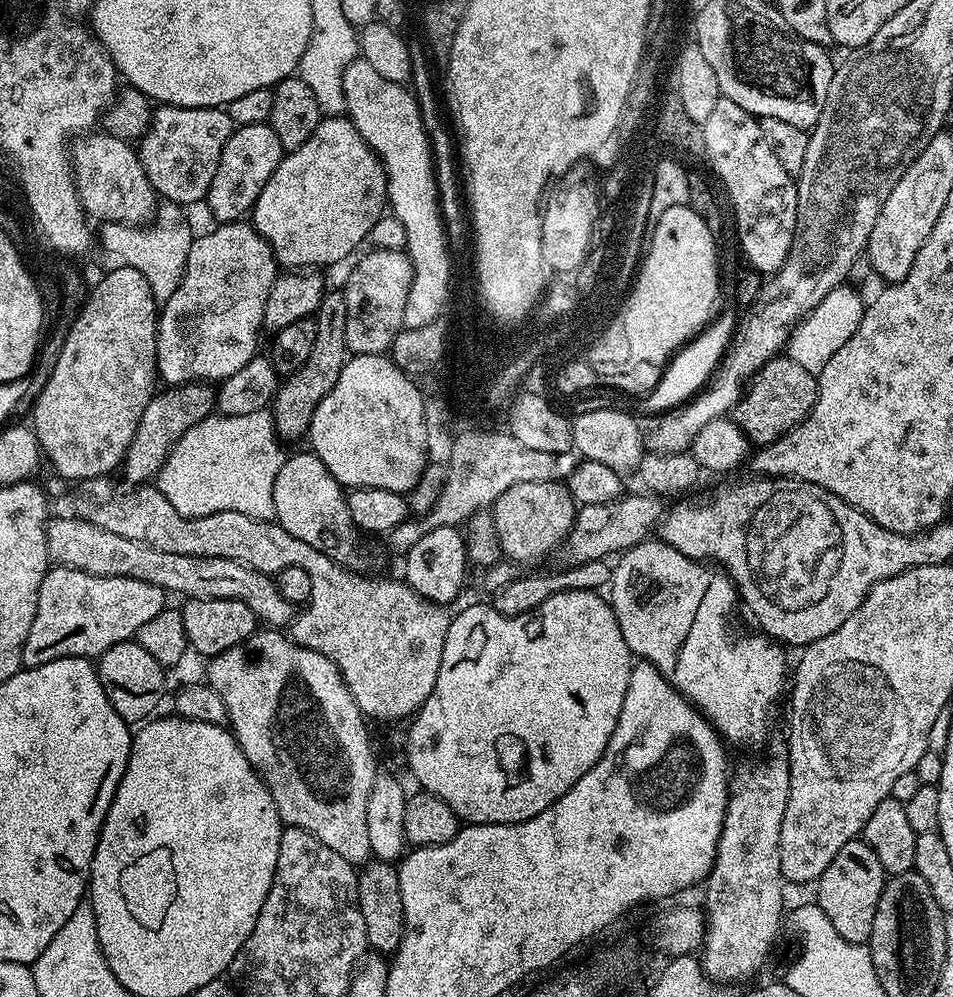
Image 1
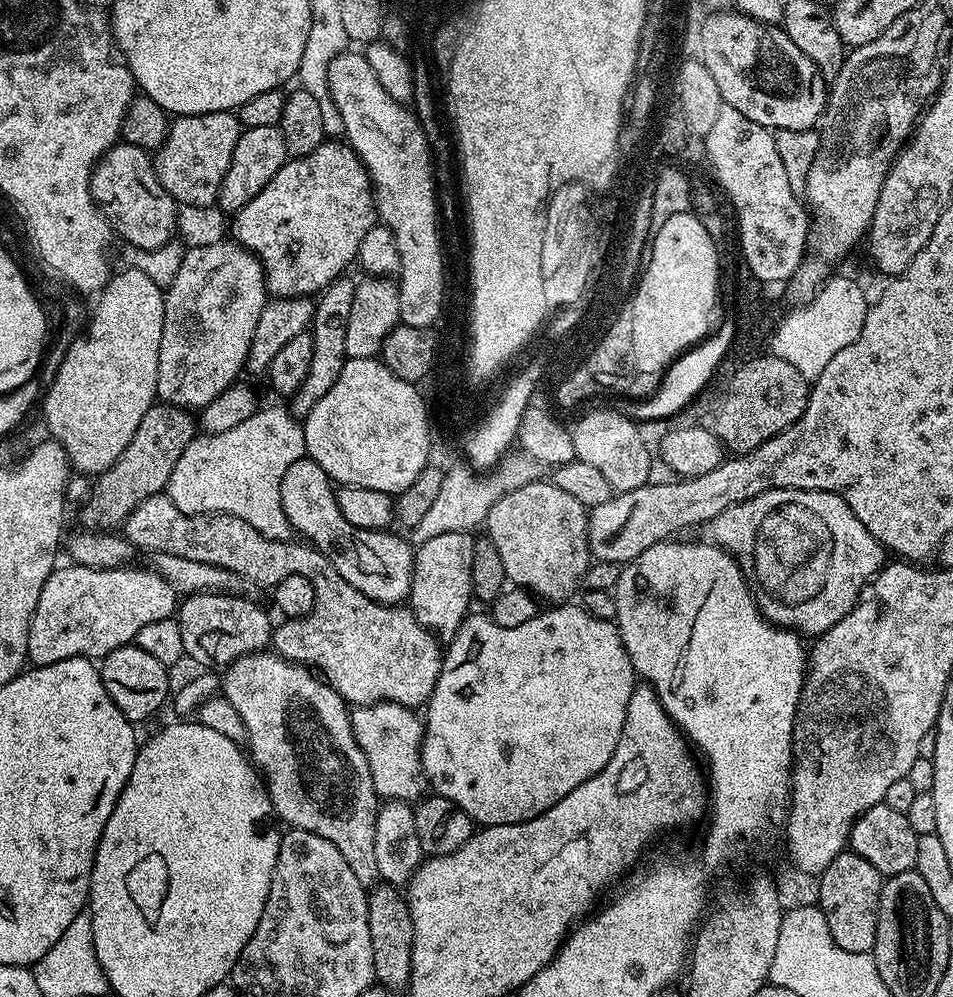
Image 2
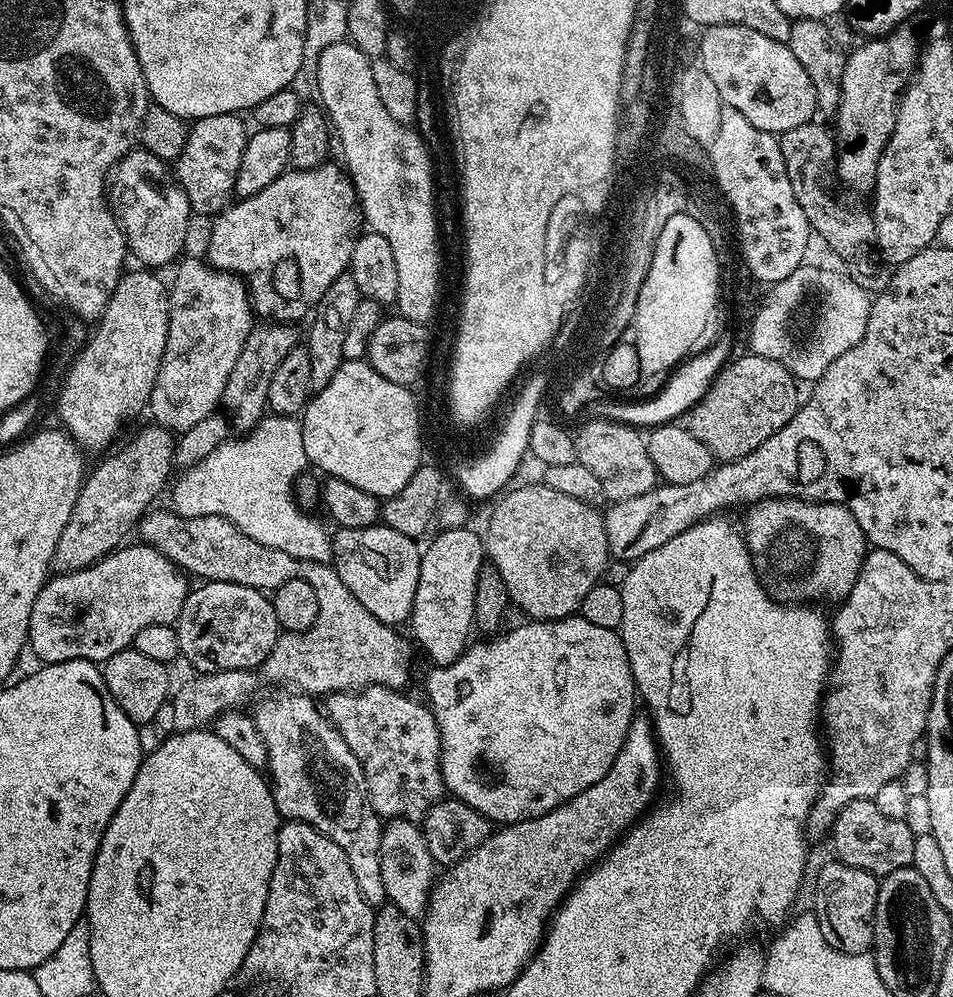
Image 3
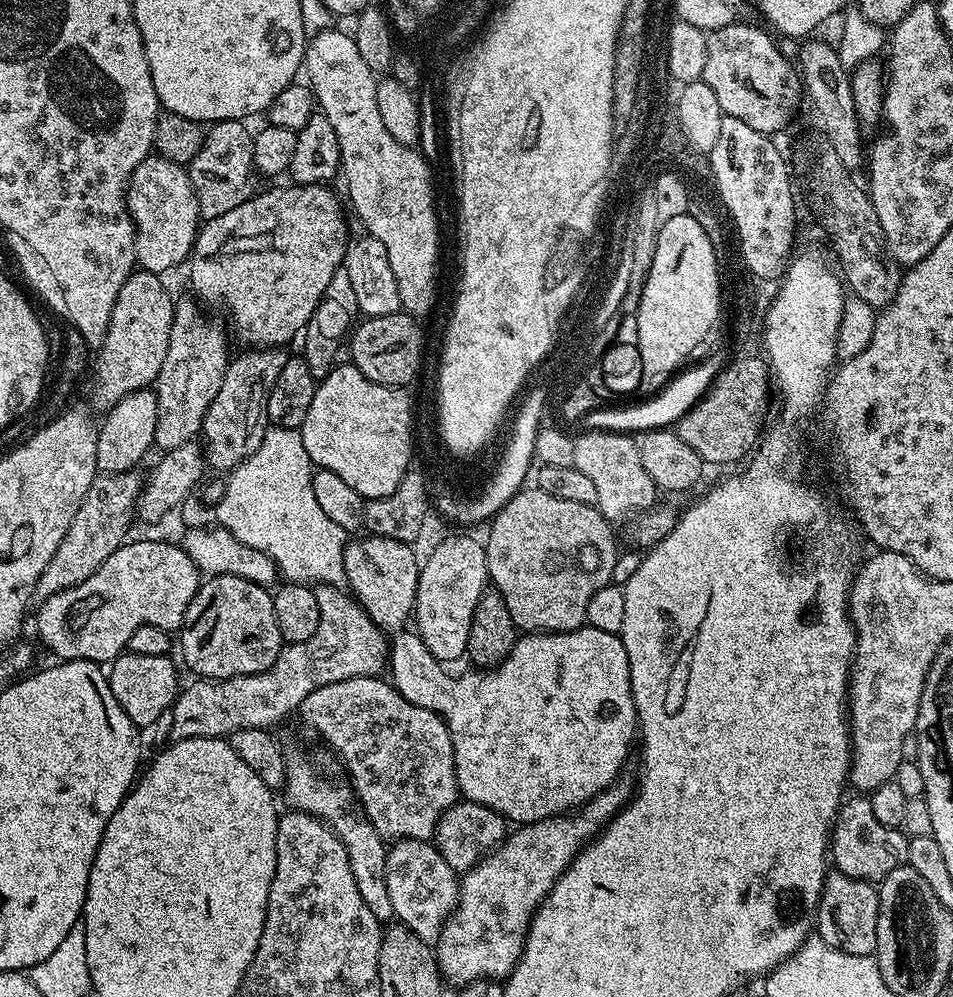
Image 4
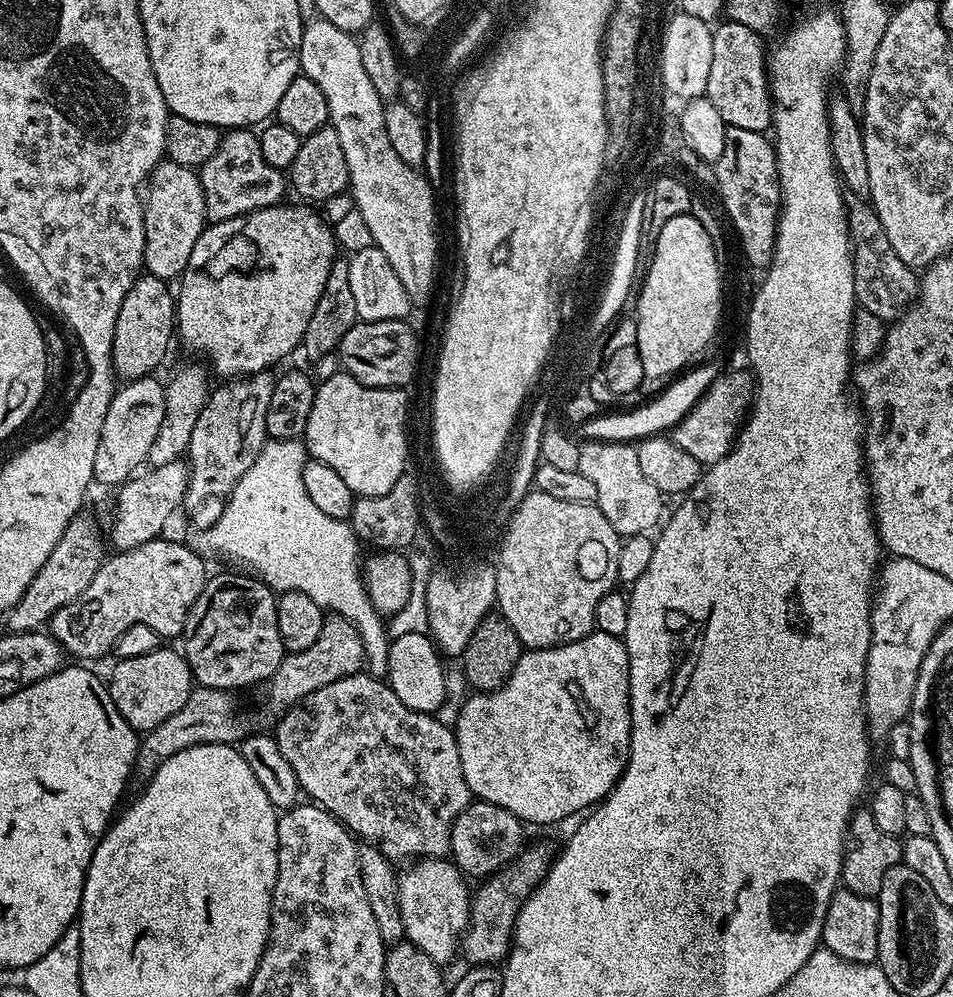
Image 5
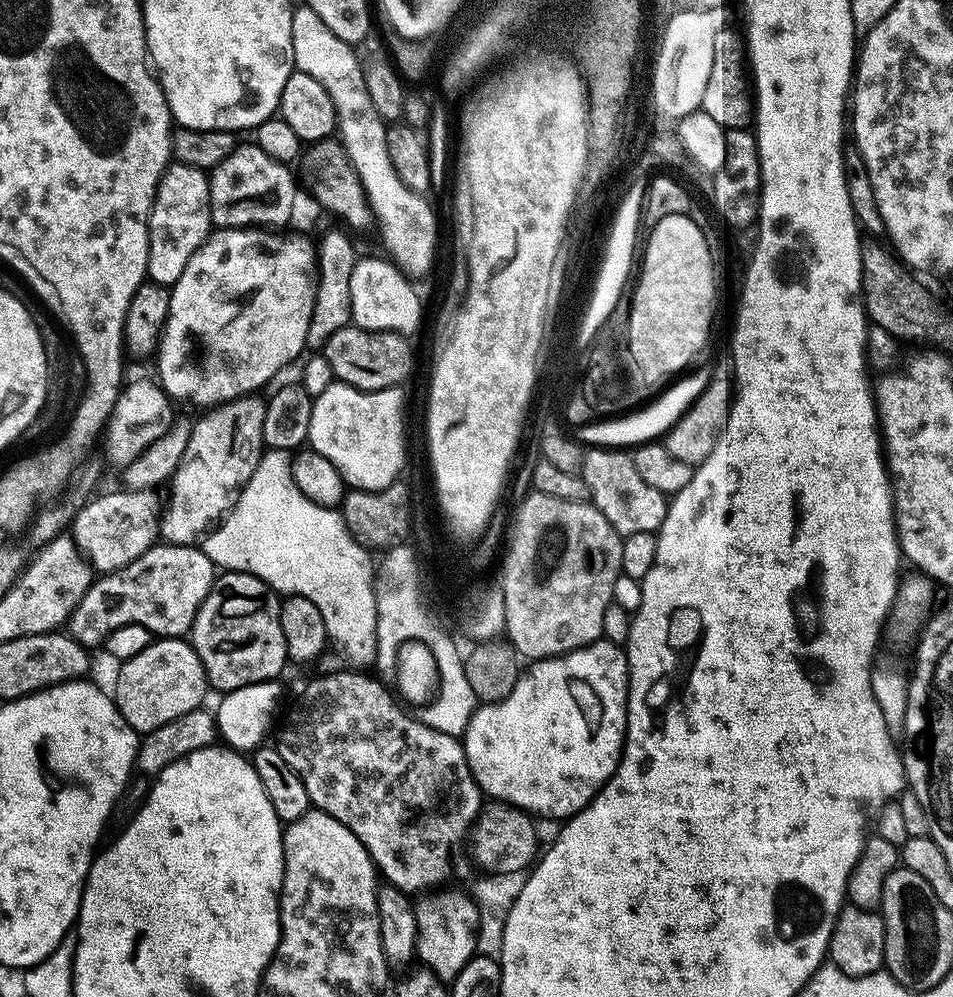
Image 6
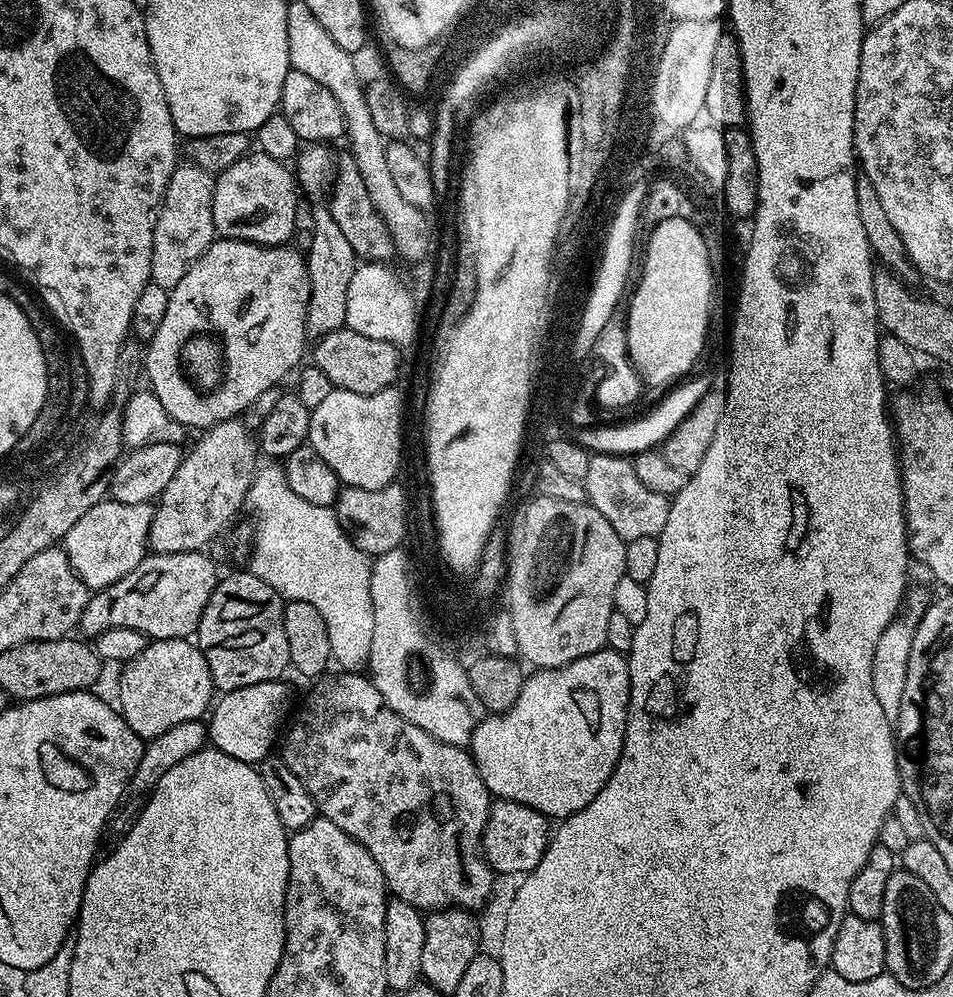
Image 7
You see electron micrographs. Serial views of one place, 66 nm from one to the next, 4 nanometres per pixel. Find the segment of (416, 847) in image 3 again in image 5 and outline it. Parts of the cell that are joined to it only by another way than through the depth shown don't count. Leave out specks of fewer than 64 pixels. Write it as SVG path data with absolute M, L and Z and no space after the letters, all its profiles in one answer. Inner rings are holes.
M420 858L409 863L399 873L398 904L402 910L402 924L407 943L418 946L435 964L447 966L462 948L462 937L468 931L468 918L472 914L472 896L469 881L463 872L448 858Z

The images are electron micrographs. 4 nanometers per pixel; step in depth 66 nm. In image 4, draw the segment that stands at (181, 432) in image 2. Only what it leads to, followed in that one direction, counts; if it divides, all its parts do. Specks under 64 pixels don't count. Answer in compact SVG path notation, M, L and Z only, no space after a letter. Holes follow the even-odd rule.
M131 470L97 475L90 490L86 490L86 498L82 498L82 506L78 506L78 514L74 514L74 522L70 522L70 530L66 530L66 538L58 542L50 566L46 566L42 578L38 578L36 596L41 601L86 582L86 578L90 578L90 574L94 574L94 570L98 570L98 566L129 539L128 527L132 524L132 516L134 520L137 515L142 491L142 476L138 473Z

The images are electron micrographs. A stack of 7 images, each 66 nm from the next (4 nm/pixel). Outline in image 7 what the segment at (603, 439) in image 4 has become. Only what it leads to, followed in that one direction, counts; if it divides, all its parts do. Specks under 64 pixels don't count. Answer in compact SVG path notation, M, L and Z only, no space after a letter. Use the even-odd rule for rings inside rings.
M592 454L588 457L588 469L583 478L583 486L587 503L614 526L614 530L623 538L630 541L636 538L656 538L666 526L668 517L669 497L650 490L638 478L631 459L620 454Z

